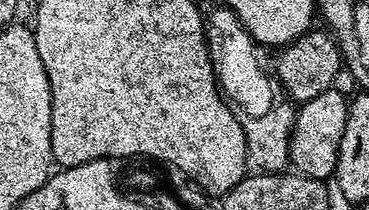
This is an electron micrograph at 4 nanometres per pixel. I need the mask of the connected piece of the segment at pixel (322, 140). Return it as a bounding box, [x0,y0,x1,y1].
[289,87,348,182]

